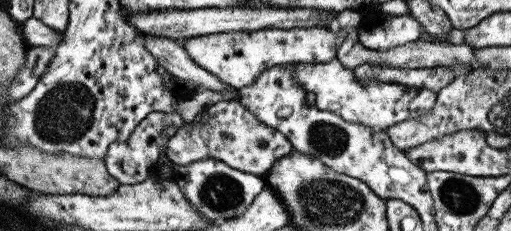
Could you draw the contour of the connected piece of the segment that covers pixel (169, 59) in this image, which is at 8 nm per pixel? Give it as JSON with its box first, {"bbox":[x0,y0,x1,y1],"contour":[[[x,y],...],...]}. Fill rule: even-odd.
{"bbox":[144,34,240,100],"contour":[[[144,34],[146,48],[155,57],[155,61],[165,68],[177,79],[189,81],[192,86],[201,87],[202,90],[228,91],[233,100],[240,97],[237,88],[232,88],[229,84],[224,84],[216,75],[209,73],[206,69],[198,67],[183,45],[179,45],[177,40],[171,38],[161,38]]]}

